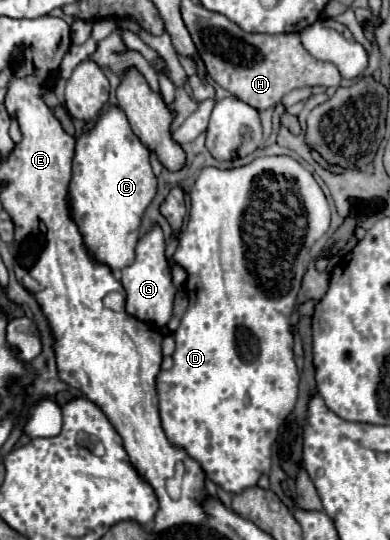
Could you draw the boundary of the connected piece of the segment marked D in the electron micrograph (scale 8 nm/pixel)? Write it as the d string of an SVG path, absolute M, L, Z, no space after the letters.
M261 156L255 158L251 164L233 168L233 170L219 170L219 168L203 168L199 178L195 180L195 186L191 190L191 216L187 222L187 228L181 232L179 246L175 256L171 258L171 264L179 264L187 270L189 278L185 282L185 292L189 296L189 308L183 316L179 328L173 332L175 338L175 352L173 352L173 368L161 370L157 374L157 396L159 396L159 414L163 422L163 430L171 444L181 446L187 450L191 458L195 458L201 468L207 472L207 476L219 484L227 492L241 492L249 486L255 486L261 474L269 474L271 466L271 444L277 438L277 430L283 424L283 420L291 414L297 402L297 384L299 384L299 372L293 360L293 334L289 330L289 318L295 308L295 298L301 288L301 278L305 274L305 264L309 262L311 246L315 240L319 240L327 228L329 228L329 204L315 182L315 178L295 160L287 156Z

